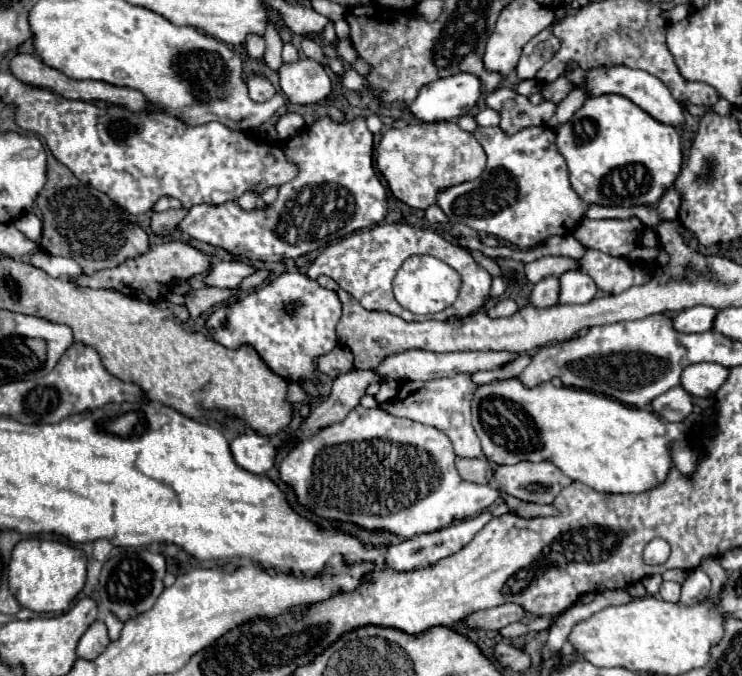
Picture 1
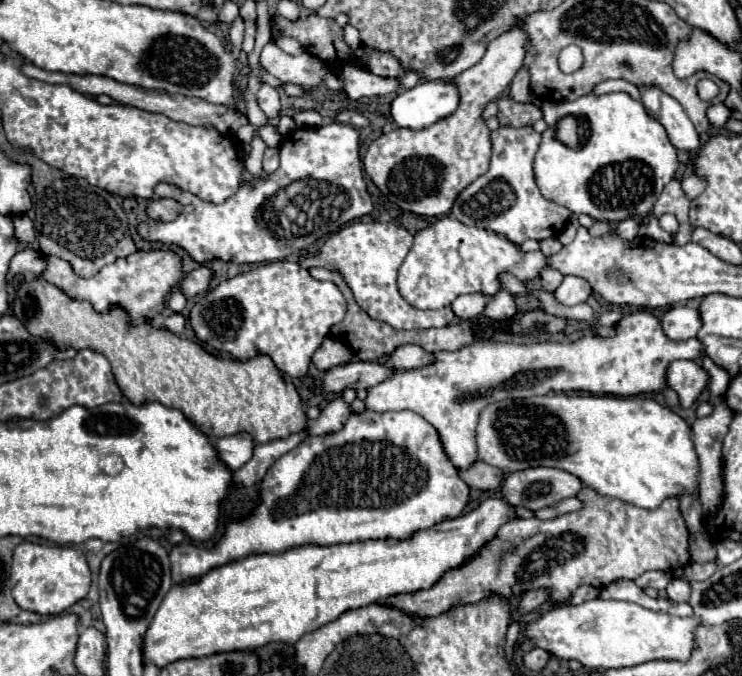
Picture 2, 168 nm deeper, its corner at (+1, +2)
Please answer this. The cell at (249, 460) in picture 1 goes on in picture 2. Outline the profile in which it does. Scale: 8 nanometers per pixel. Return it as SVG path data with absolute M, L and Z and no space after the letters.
M237 433L237 435L217 439L215 447L221 459L225 461L225 465L235 471L235 469L241 469L253 457L255 441L249 433Z

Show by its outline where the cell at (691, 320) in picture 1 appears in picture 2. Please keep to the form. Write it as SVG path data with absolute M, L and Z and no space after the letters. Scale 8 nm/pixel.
M673 307L661 319L663 331L669 339L691 339L701 329L701 313L693 307Z

